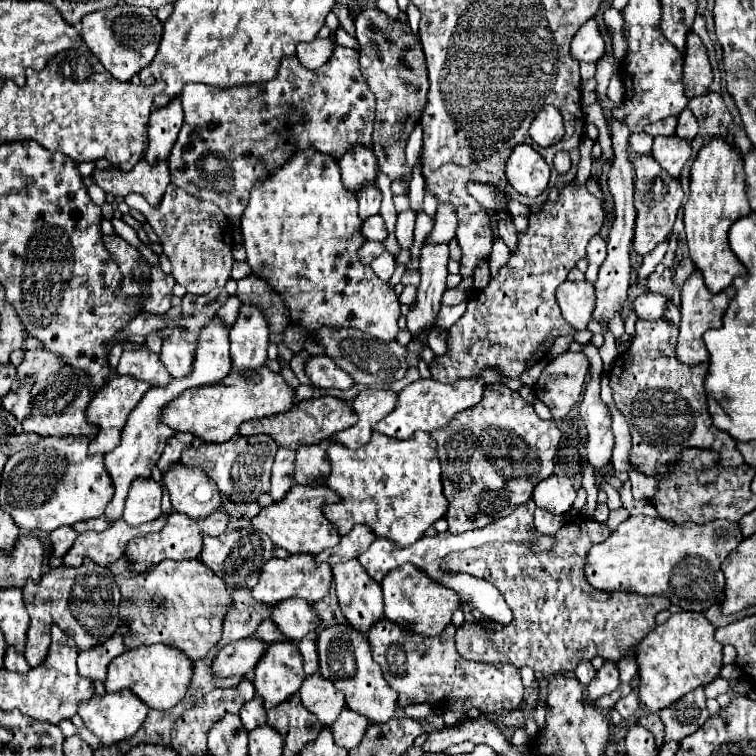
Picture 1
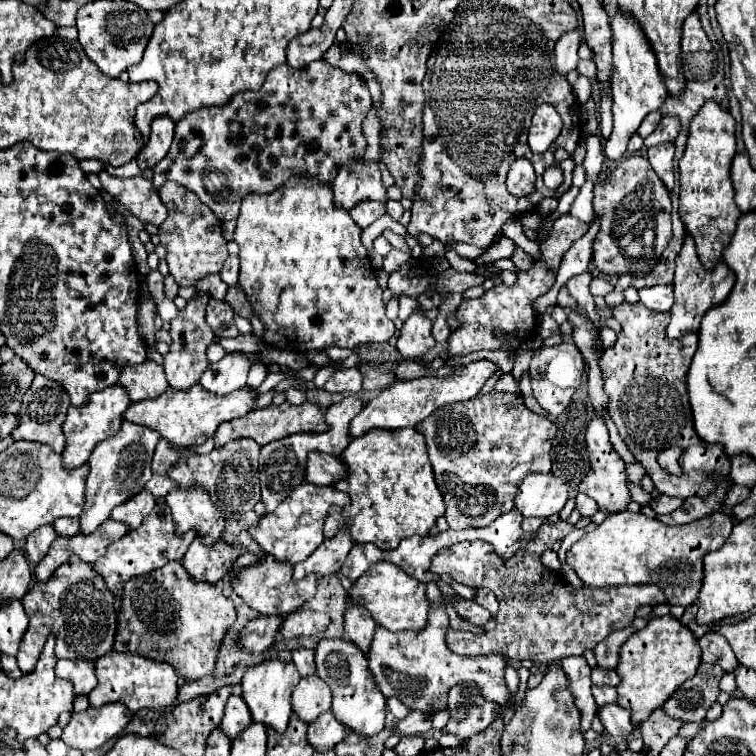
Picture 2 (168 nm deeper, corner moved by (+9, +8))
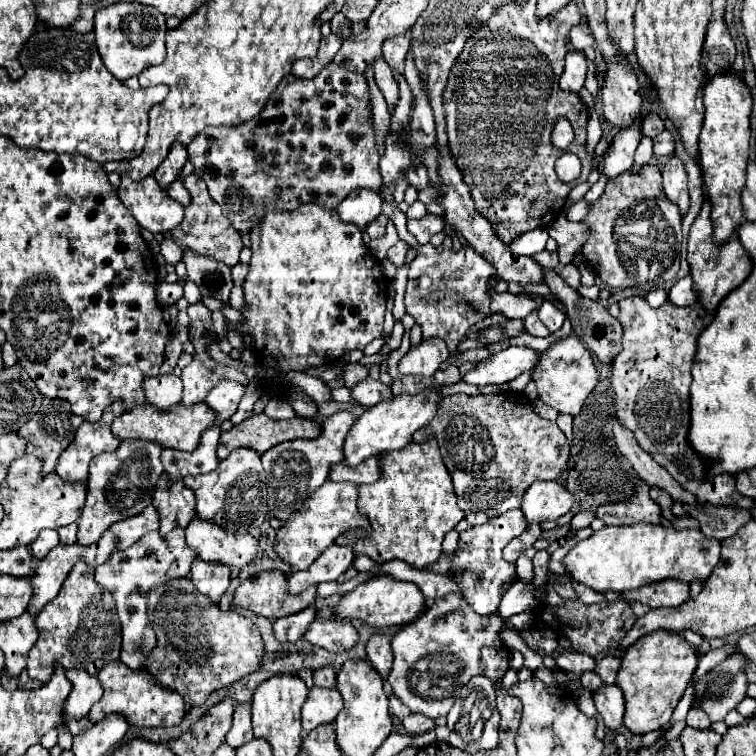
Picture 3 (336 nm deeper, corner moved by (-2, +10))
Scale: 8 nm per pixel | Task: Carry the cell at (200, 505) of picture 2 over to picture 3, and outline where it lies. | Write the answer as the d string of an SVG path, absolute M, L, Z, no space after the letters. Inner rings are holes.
M192 517L186 531L186 543L204 561L220 561L224 565L244 567L258 553L258 541L250 533L226 533L214 521Z

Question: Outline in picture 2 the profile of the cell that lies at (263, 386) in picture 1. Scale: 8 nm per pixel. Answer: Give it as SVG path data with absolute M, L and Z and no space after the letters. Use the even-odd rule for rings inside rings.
M195 385L189 391L175 391L169 387L157 399L145 399L145 401L131 403L129 409L125 411L123 419L129 423L143 425L143 427L157 431L163 439L167 439L175 447L193 447L193 445L205 443L207 437L213 437L221 423L225 423L229 419L243 417L253 407L255 407L255 395L249 387L243 387L231 395L225 395L225 397L205 391L201 385Z

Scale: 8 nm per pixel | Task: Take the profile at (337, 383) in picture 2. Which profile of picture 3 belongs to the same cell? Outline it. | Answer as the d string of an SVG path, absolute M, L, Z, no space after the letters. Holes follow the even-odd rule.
M366 377L364 381L360 381L354 387L350 387L350 393L364 407L374 407L376 403L380 403L384 399L392 399L390 387L384 385L382 381L372 379L372 377Z

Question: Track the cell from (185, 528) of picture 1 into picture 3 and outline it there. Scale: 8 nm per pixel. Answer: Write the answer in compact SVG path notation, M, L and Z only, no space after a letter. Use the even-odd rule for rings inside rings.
M174 527L166 537L162 537L158 531L146 533L140 541L136 541L136 545L124 551L114 551L104 565L96 567L96 581L116 599L124 637L120 661L124 661L128 667L142 669L146 653L150 653L156 643L150 621L146 617L146 593L160 581L188 575L188 569L194 559L196 553L192 553L192 549L186 545L182 537L182 527Z

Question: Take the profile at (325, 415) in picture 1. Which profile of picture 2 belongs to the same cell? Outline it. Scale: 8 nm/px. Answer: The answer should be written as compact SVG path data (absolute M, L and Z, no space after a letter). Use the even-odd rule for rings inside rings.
M305 401L303 405L299 407L293 407L289 403L283 403L279 407L265 407L265 409L253 409L249 411L249 415L245 417L239 417L239 419L233 419L233 421L227 421L227 423L221 423L219 429L215 431L215 447L223 447L227 441L233 441L233 439L243 439L243 437L249 437L249 439L255 439L259 445L267 445L271 441L277 441L277 439L283 439L283 437L289 437L293 433L321 433L325 431L327 425L323 421L323 411L317 403L311 403L311 401Z

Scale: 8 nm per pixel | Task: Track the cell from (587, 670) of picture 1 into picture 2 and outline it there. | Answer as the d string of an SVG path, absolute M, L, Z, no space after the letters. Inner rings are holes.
M565 657L559 663L565 675L569 675L569 691L573 691L577 709L581 711L581 731L585 733L591 729L591 721L597 713L597 703L591 695L591 667L585 657Z

